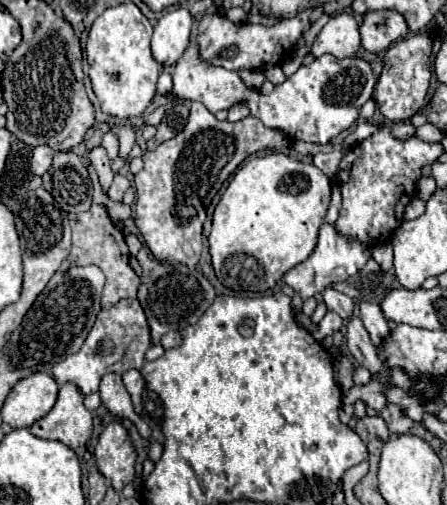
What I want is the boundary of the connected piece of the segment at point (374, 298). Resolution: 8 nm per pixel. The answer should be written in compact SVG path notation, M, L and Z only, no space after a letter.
M369 259L367 265L353 277L349 277L347 281L335 283L333 289L349 295L355 303L379 303L381 297L385 295L383 291L383 277L385 271L379 267L379 263L375 259Z

